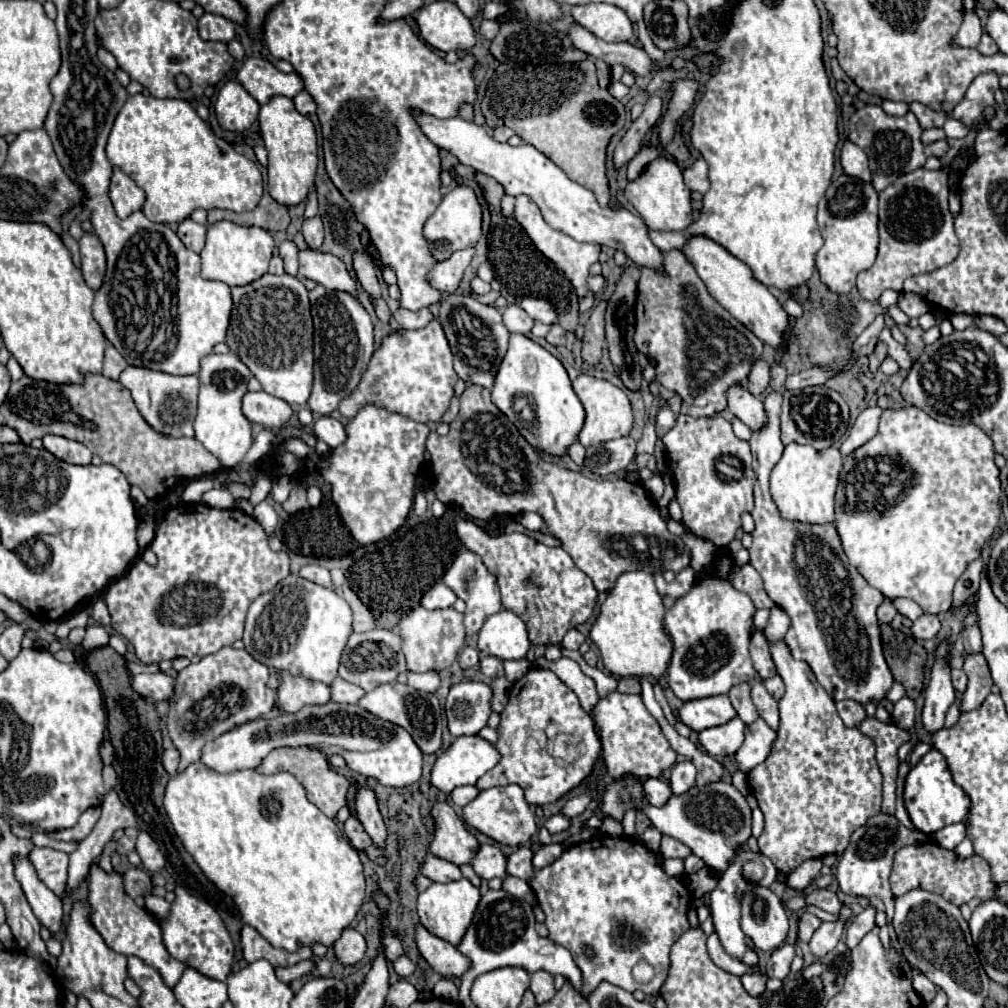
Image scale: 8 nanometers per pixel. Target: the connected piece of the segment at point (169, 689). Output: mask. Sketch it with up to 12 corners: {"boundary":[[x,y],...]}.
{"boundary":[[167,673],[131,677],[131,687],[141,697],[169,701],[173,679]]}

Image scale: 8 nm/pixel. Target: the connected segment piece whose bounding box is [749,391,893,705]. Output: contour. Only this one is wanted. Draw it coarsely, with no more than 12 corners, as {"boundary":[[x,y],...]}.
{"boundary":[[781,391],[749,439],[749,563],[791,617],[785,643],[835,701],[877,705],[893,675],[833,523],[785,521],[769,475]]}

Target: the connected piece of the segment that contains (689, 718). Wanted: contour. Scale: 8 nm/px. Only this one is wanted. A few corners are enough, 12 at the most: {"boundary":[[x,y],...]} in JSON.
{"boundary":[[727,695],[685,703],[689,729],[717,727],[737,713]]}

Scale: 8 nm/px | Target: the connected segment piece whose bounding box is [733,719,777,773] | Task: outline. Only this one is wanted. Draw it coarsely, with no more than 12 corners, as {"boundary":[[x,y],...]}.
{"boundary":[[763,719],[745,727],[733,757],[749,773],[763,763],[777,733]]}

